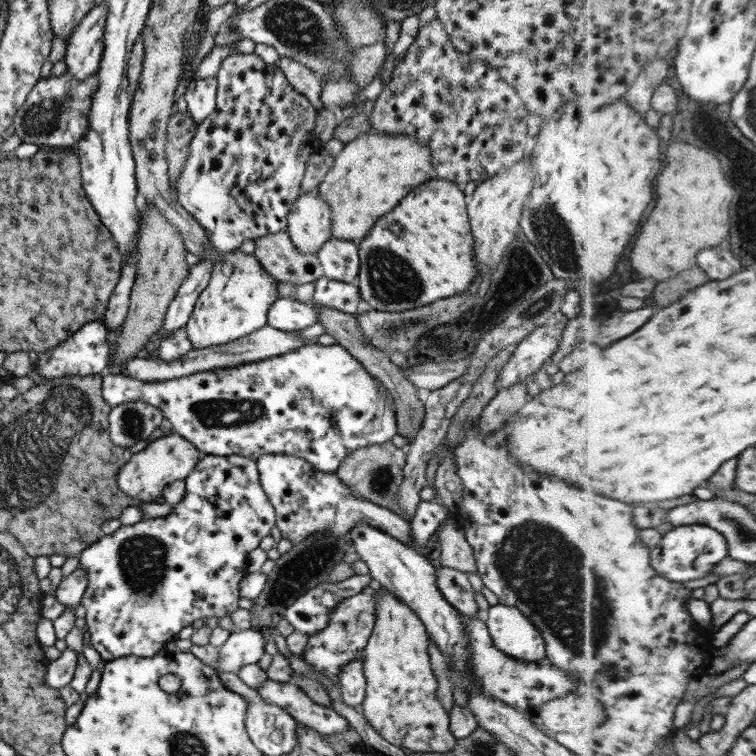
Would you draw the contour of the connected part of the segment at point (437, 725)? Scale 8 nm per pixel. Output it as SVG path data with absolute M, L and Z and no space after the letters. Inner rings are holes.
M379 588L375 592L374 623L364 646L362 673L366 680L364 697L359 711L373 730L393 746L408 748L413 752L446 753L453 748L456 738L449 731L448 713L435 698L437 682L431 673L427 657L428 634L423 623L399 598Z

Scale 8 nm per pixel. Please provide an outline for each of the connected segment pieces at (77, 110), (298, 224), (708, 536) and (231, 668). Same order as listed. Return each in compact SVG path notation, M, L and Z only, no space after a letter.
M69 73L40 78L13 116L11 128L21 143L36 144L40 149L72 148L83 137L91 97L97 86L96 73L77 80Z
M317 189L299 193L286 219L291 246L301 254L316 255L331 236L331 209Z
M703 524L673 527L663 535L663 540L652 549L652 565L666 579L685 582L707 576L724 558L730 556L726 536L715 528Z
M230 630L225 642L218 646L215 672L236 674L240 666L256 663L265 653L265 643L259 630Z

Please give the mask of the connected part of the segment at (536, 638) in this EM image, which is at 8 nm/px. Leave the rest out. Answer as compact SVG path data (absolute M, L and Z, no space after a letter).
M488 605L483 617L492 645L504 655L533 662L545 657L543 637L518 608Z

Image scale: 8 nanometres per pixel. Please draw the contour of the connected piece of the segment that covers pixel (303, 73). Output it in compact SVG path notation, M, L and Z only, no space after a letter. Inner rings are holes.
M285 56L280 57L277 67L280 68L289 84L299 94L302 94L316 110L322 108L319 102L322 82L312 73L312 70Z

